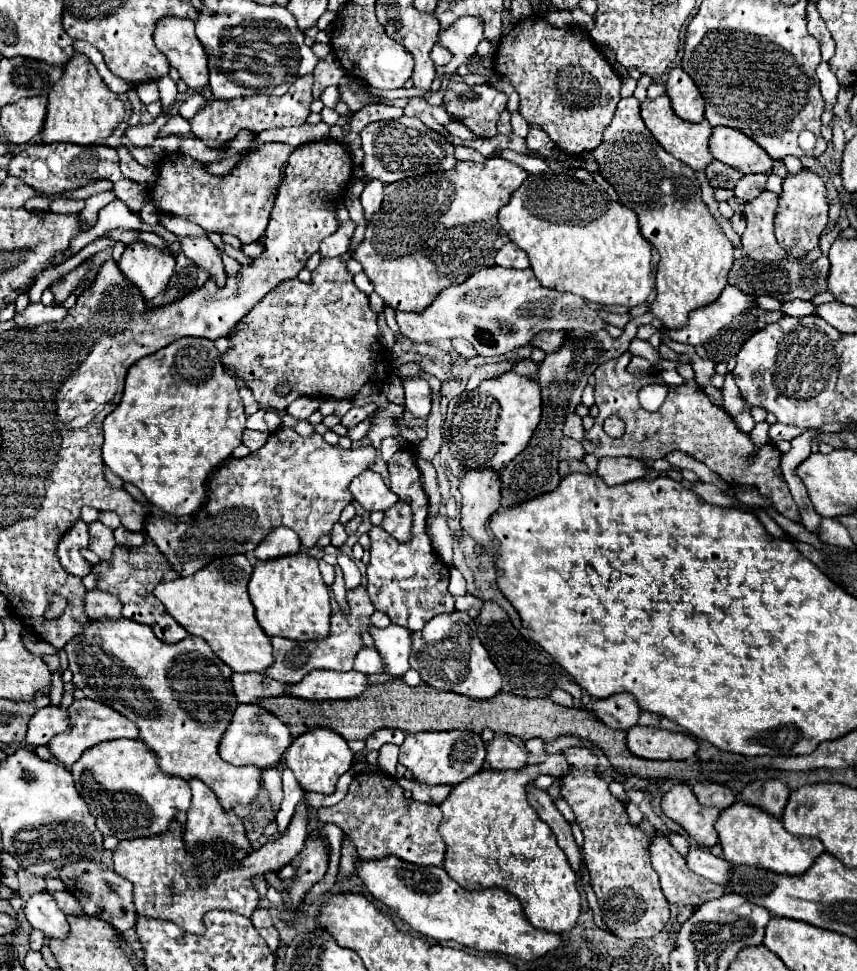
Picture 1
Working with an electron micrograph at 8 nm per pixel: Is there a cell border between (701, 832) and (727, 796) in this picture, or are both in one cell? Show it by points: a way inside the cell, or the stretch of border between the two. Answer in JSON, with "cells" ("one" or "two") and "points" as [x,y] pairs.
{"cells":"two","points":[[692,784],[693,793],[696,794],[697,801],[700,802],[702,806],[707,806],[708,808],[717,808],[721,811]]}

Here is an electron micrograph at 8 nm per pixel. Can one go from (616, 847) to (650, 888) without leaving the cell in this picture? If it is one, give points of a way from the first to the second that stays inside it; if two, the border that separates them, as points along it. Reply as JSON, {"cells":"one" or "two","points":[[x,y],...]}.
{"cells":"one","points":[[638,869]]}

